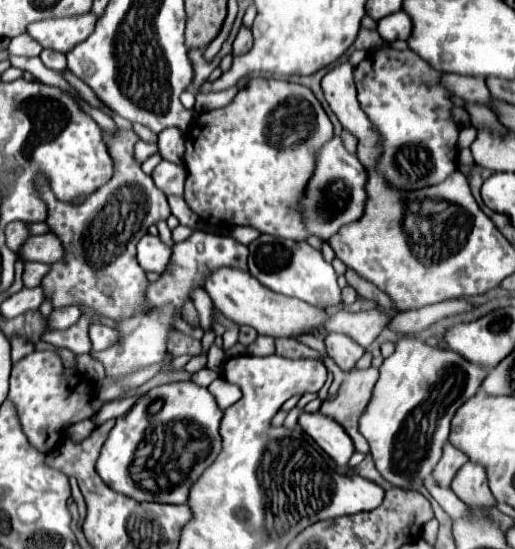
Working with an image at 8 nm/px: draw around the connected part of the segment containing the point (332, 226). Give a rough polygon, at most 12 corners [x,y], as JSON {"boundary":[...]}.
{"boundary":[[339,137],[325,143],[301,201],[307,229],[327,239],[357,221],[363,165]]}

